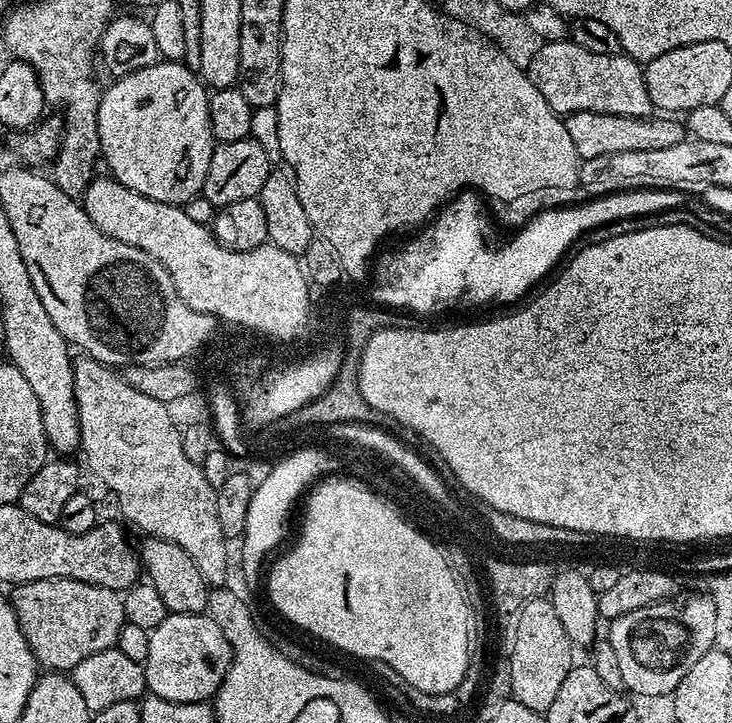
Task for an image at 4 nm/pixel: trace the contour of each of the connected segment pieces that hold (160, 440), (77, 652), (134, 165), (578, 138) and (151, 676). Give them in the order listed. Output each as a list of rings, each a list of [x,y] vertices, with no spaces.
[[[80,358],[75,361],[74,364],[74,388],[75,388],[75,394],[76,394],[76,404],[78,406],[78,422],[80,423],[80,445],[81,445],[81,451],[84,452],[84,460],[83,463],[86,465],[88,463],[88,468],[90,471],[93,472],[94,475],[97,476],[98,479],[101,480],[102,483],[105,484],[106,487],[109,488],[110,491],[113,492],[114,495],[116,495],[116,500],[118,503],[120,503],[120,512],[122,515],[125,516],[126,519],[129,520],[132,524],[137,524],[138,527],[141,528],[142,531],[148,532],[144,533],[147,534],[149,537],[158,539],[158,540],[165,540],[166,542],[174,542],[174,546],[182,546],[182,550],[186,550],[186,554],[190,554],[190,558],[192,561],[194,561],[194,566],[198,566],[198,574],[202,574],[202,578],[206,583],[210,586],[223,586],[226,582],[226,542],[224,539],[224,535],[222,534],[222,525],[218,523],[218,506],[216,505],[216,489],[212,488],[210,486],[210,482],[206,482],[206,474],[204,473],[203,467],[201,465],[195,464],[194,462],[190,462],[190,458],[186,458],[185,451],[182,450],[182,438],[180,437],[181,429],[178,427],[176,428],[176,424],[174,421],[172,421],[172,416],[170,413],[169,405],[163,404],[162,402],[154,402],[154,398],[150,398],[147,396],[147,394],[142,394],[138,390],[134,390],[134,386],[130,386],[125,382],[123,375],[117,374],[116,376],[111,367],[107,364],[99,364],[97,360],[93,360],[91,358]]]
[[[39,580],[17,584],[11,589],[12,609],[18,618],[18,626],[34,654],[37,665],[41,669],[51,670],[56,674],[71,673],[82,658],[90,658],[90,654],[98,654],[107,648],[115,648],[118,634],[126,623],[124,618],[124,598],[117,589],[87,584],[77,580]]]
[[[161,59],[111,82],[109,88],[107,85],[103,89],[98,106],[98,138],[103,163],[108,163],[112,179],[146,198],[167,204],[182,206],[190,198],[201,195],[214,147],[208,113],[210,92],[204,81],[183,62]]]
[[[574,112],[564,120],[566,130],[574,141],[574,150],[578,150],[581,161],[598,158],[602,154],[623,154],[630,150],[666,150],[678,146],[686,139],[686,128],[679,119],[668,114],[646,116],[619,116],[601,112]]]
[[[174,612],[168,615],[156,629],[149,632],[148,637],[150,651],[147,652],[143,665],[144,682],[151,695],[175,704],[203,704],[215,697],[216,691],[222,686],[230,670],[232,661],[232,647],[230,642],[226,642],[226,634],[222,634],[222,626],[218,626],[218,622],[199,612],[194,614]]]

